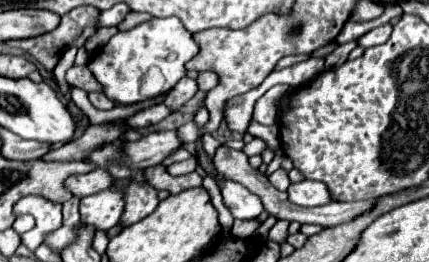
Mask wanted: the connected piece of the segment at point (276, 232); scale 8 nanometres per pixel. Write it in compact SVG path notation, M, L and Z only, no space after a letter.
M278 220L268 233L268 240L282 244L288 238L289 222L286 220Z

